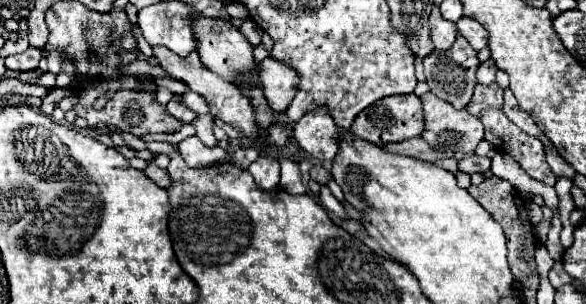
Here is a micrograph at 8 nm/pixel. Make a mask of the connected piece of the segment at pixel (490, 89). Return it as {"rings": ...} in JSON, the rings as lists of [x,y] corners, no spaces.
{"rings":[[[477,84],[473,102],[469,104],[469,112],[483,122],[483,126],[485,126],[485,140],[487,140],[489,144],[493,144],[493,146],[497,146],[499,150],[505,150],[507,154],[511,154],[511,156],[521,164],[521,168],[523,168],[533,180],[543,182],[543,184],[547,184],[547,186],[555,186],[557,176],[551,172],[549,164],[545,162],[543,144],[541,144],[537,138],[533,138],[533,136],[521,132],[515,124],[509,124],[509,118],[503,114],[503,90],[501,90],[497,84],[489,84],[489,86]]]}

